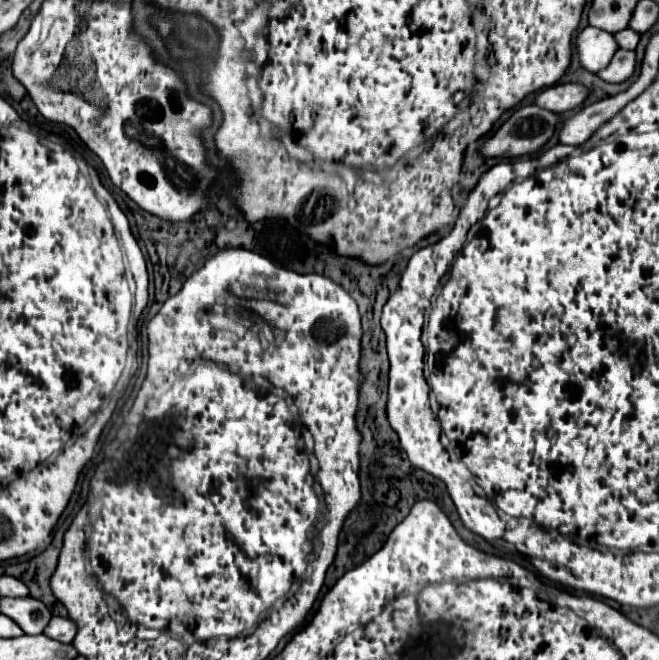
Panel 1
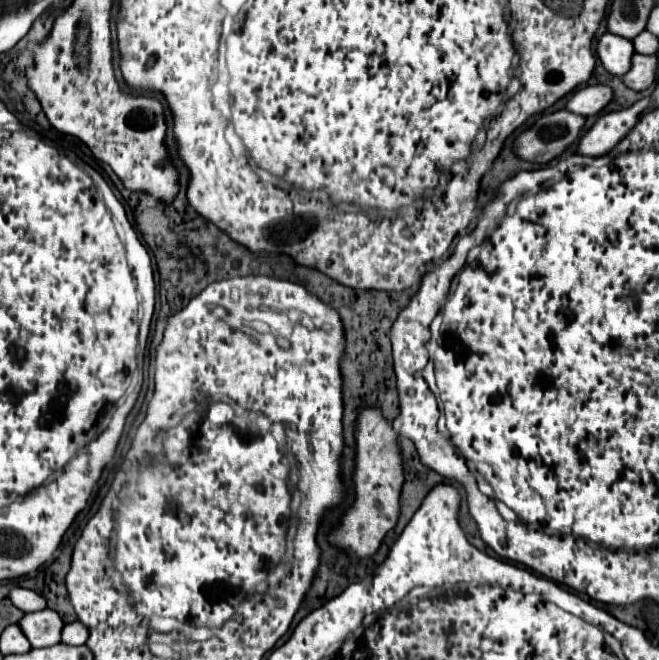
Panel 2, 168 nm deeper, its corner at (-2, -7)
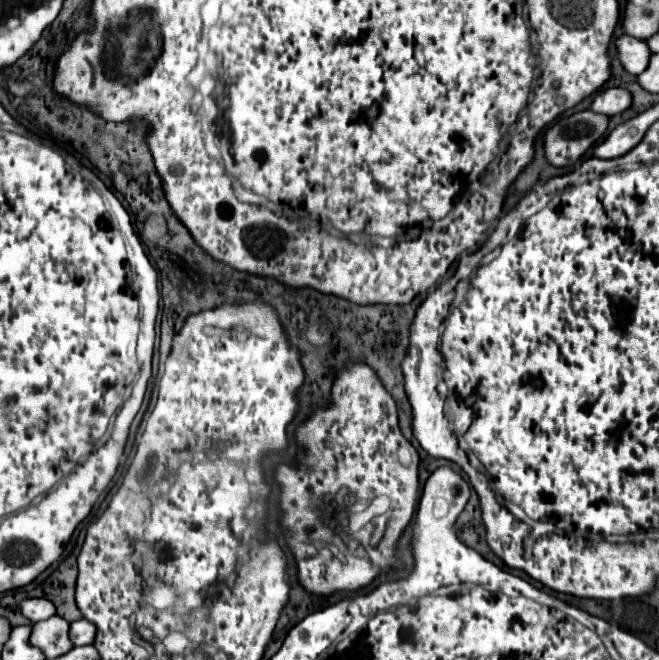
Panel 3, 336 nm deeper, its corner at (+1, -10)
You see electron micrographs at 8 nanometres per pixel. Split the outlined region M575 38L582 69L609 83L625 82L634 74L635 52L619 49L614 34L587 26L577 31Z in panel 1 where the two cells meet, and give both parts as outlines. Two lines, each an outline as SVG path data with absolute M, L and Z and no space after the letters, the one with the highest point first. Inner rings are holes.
M593 26L577 31L575 38L579 62L582 69L588 72L596 73L605 69L619 49L614 34Z
M617 49L605 69L598 70L596 75L604 82L621 83L631 78L636 68L636 55L634 51Z

